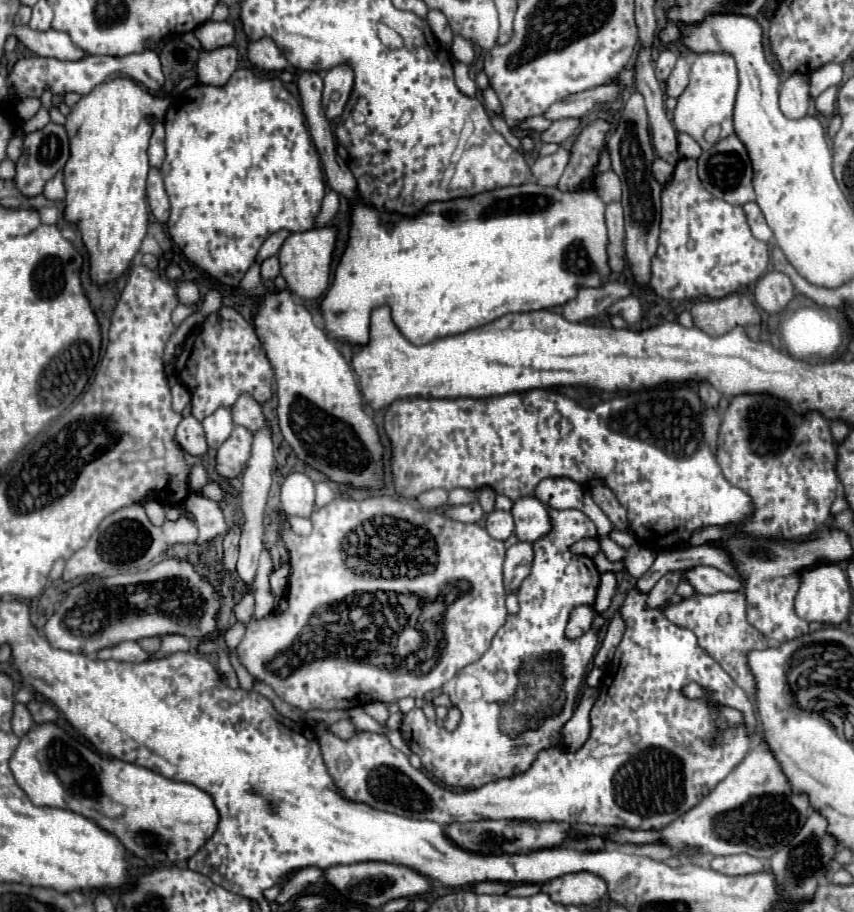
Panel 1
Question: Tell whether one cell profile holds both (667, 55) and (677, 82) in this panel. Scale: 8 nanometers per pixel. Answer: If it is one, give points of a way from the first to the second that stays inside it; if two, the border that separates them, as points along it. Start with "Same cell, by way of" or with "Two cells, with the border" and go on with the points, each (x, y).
Two cells, with the border (663, 84), (664, 82), (667, 82), (667, 79), (671, 76), (671, 73), (673, 72), (675, 65), (677, 64), (677, 59), (679, 55)

